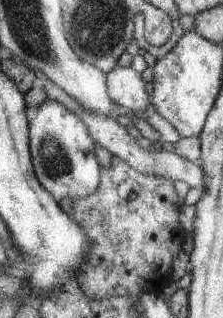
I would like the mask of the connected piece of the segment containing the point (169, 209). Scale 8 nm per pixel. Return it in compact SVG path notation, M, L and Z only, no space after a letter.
M114 157L114 164L109 169L103 168L101 186L89 197L84 199L62 199L61 207L65 209L75 221L81 223L91 240L89 260L78 274L78 284L84 294L94 300L122 296L138 296L143 292L153 292L164 296L164 290L173 282L173 262L182 244L188 236L188 231L182 229L180 224L180 196L172 179L150 176L138 172L123 158Z

